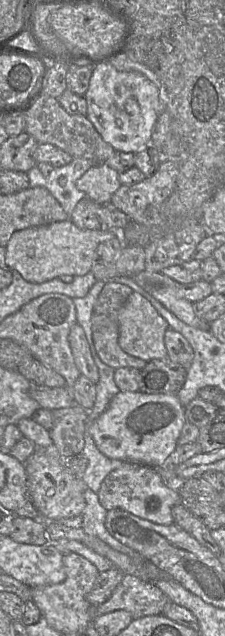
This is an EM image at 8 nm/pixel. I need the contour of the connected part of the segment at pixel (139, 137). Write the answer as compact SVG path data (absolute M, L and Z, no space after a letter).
M110 62L95 64L84 98L87 118L115 151L136 153L151 143L160 105L158 90L146 76L136 71L117 70Z

